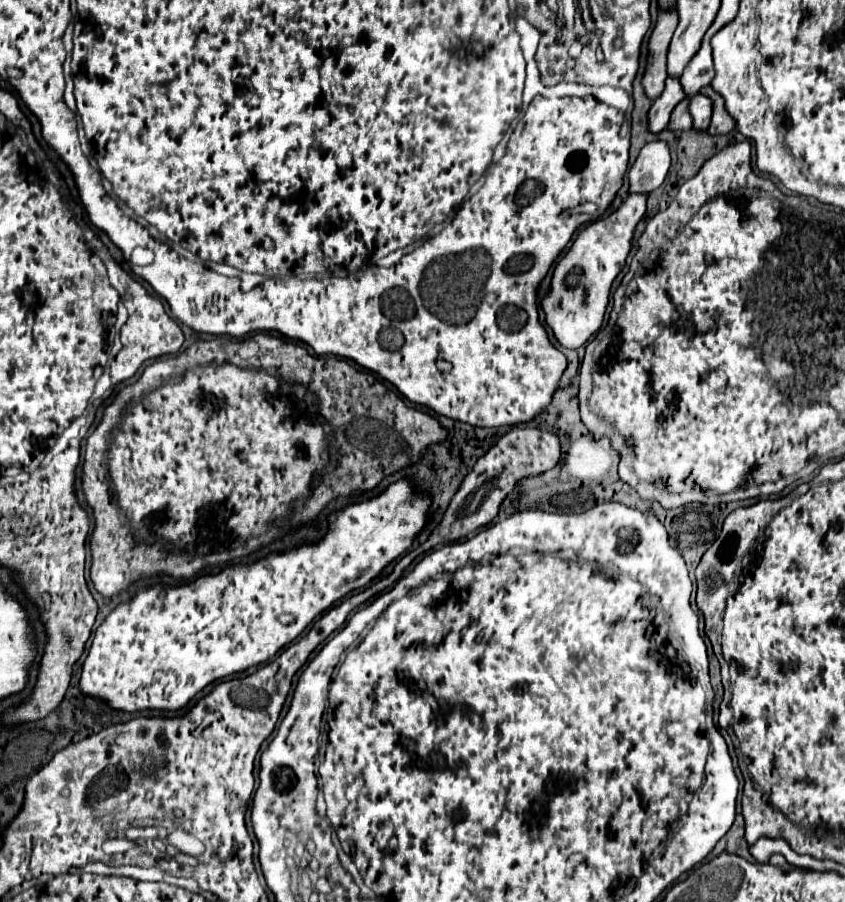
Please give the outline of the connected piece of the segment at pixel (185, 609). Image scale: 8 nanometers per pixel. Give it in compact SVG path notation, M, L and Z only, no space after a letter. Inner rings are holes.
M399 480L395 484L391 484L383 494L371 498L371 500L363 500L359 504L351 504L345 510L333 514L329 518L329 532L325 534L325 538L319 544L311 544L311 546L299 546L293 550L287 550L283 554L273 554L269 556L269 560L257 562L253 566L233 566L233 568L225 568L223 572L219 572L217 576L203 576L195 582L189 584L181 584L181 586L151 586L151 588L143 588L135 594L135 598L127 604L117 606L107 618L105 622L97 628L93 644L89 648L89 654L85 658L83 664L83 674L81 674L81 690L83 694L89 696L99 696L101 700L105 700L111 708L115 710L125 710L125 712L135 712L135 710L147 710L147 708L155 708L155 710L179 710L183 708L199 690L203 690L207 684L211 684L217 678L229 676L229 674L237 674L243 672L251 666L259 666L265 660L273 658L285 644L293 642L307 626L309 622L319 616L323 610L327 610L335 600L343 598L345 594L349 594L351 590L359 590L365 588L373 578L379 576L379 572L397 556L401 556L403 552L407 552L407 548L411 546L411 542L415 540L415 536L421 532L421 528L425 526L429 516L429 494L415 494L411 490L411 484L407 480ZM281 614L289 614L293 616L291 624L283 624L279 620Z

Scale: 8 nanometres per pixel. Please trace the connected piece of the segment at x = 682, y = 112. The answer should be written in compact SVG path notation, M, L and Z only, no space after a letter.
M689 96L681 102L681 106L675 106L671 112L671 120L669 120L669 128L671 130L689 130L693 128L693 118L689 114Z

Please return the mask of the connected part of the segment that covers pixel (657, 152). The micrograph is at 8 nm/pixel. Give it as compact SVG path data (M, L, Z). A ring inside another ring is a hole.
M655 140L645 144L633 168L629 170L629 184L631 184L629 190L649 194L651 190L659 188L669 172L669 166L671 166L671 152L667 142Z

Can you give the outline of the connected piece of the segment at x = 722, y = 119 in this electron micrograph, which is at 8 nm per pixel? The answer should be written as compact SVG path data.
M705 86L701 90L705 96L709 96L713 100L713 118L711 118L711 126L707 128L709 134L727 134L735 128L735 122L731 118L731 114L725 110L725 102L719 94L715 94L715 90L711 86Z

